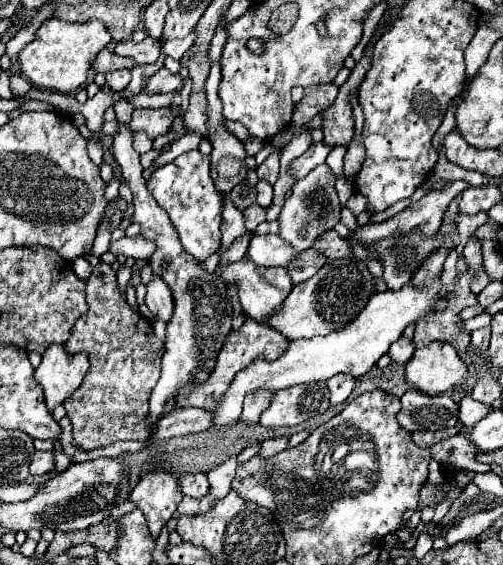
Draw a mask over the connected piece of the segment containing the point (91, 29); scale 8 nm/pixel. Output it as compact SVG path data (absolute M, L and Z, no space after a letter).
M49 19L37 29L35 39L19 53L19 69L21 75L25 75L39 89L75 93L85 85L93 57L107 43L111 43L111 35L101 21L69 23L61 19Z

